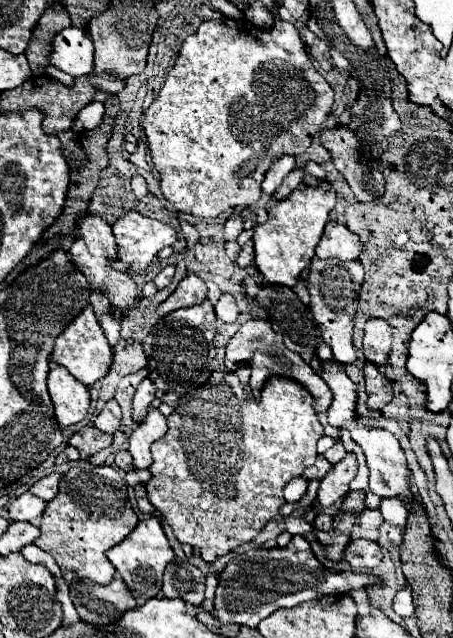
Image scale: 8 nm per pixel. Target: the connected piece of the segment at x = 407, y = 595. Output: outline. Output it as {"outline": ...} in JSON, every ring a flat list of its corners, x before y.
{"outline":[[402,587,396,597,394,597,394,611,400,615,400,617,410,617,414,615,414,605,412,605,412,591,410,587]]}

